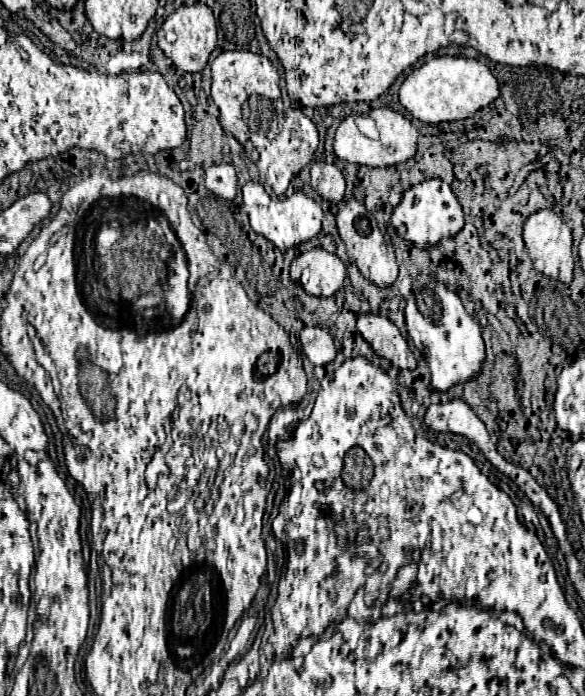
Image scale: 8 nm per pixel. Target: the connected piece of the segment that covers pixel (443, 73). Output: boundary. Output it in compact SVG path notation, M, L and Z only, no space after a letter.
M435 57L427 61L423 67L413 69L399 89L399 103L411 113L411 117L423 123L447 123L473 117L479 109L487 107L497 97L499 97L499 83L489 71L489 67L479 63L477 59L465 59L465 57Z

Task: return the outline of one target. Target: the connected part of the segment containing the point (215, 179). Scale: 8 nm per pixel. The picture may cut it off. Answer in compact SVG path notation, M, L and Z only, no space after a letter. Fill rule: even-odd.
M219 163L205 169L205 187L221 199L235 199L237 175L231 163Z

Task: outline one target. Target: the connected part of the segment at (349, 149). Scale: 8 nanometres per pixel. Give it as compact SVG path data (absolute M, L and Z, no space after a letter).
M389 107L373 109L371 117L377 121L377 127L379 127L379 139L377 141L365 137L359 131L359 127L355 125L355 115L341 121L341 125L339 125L337 133L335 133L335 141L333 141L335 155L339 159L343 159L347 163L367 165L367 167L391 167L391 165L397 165L397 163L403 163L403 161L409 161L409 159L415 157L419 131L411 125L409 119L405 119L401 113L397 113L397 111L389 109Z

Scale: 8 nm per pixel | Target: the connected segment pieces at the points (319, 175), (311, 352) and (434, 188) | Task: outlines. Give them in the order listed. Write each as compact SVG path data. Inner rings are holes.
M313 163L311 165L311 187L329 203L339 203L345 197L343 173L333 163Z
M303 327L299 331L301 349L313 365L327 365L335 359L335 345L329 331L321 327Z
M427 179L405 191L399 207L391 215L391 225L395 227L401 239L413 243L417 249L431 249L439 245L441 239L453 237L463 229L463 211L451 187L445 181Z

